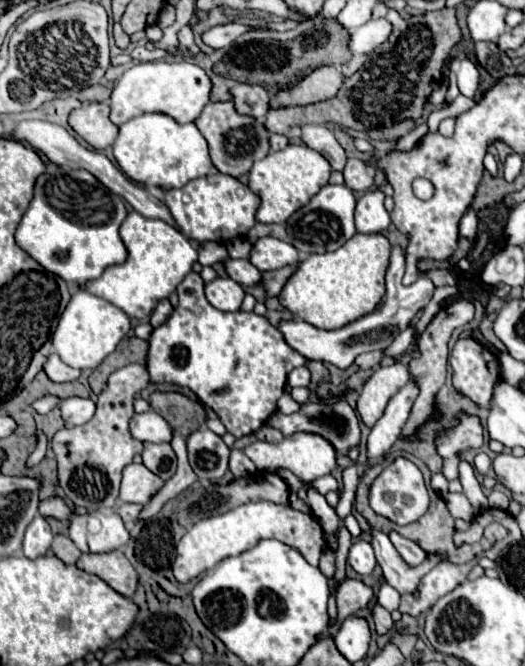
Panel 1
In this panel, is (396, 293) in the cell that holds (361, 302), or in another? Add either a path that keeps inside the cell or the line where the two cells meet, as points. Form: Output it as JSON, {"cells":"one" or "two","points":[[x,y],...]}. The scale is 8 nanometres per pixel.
{"cells":"two","points":[[333,330],[339,329],[339,327],[347,325],[347,323],[353,322],[367,313],[371,313],[382,302],[386,293],[385,273],[390,255]]}

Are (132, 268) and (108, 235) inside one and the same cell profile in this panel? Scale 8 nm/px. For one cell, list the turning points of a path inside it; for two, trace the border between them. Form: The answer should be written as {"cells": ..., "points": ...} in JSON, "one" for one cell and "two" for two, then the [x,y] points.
{"cells":"two","points":[[74,286],[98,279],[107,267],[125,262],[127,248],[119,235],[119,227],[125,220],[125,217],[127,217],[128,212]]}

